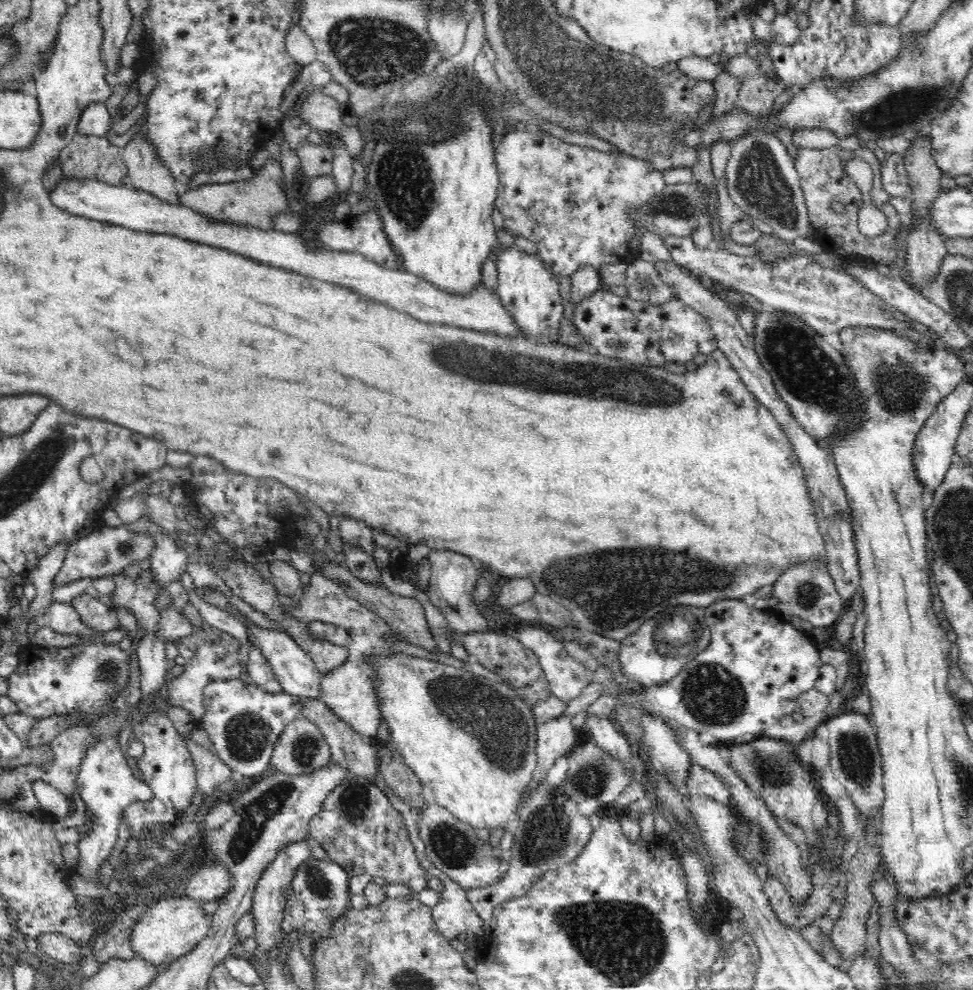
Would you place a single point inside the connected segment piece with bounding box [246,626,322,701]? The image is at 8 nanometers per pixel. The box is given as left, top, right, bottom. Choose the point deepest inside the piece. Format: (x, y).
(294, 669)

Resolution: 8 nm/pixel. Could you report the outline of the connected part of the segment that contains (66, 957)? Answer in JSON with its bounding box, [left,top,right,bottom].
[36,933,80,964]

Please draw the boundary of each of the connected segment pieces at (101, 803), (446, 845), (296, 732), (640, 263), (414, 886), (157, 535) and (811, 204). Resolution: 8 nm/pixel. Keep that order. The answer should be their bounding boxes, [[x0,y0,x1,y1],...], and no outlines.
[[73,734,154,883],[418,803,506,890],[271,715,332,775],[624,258,676,305],[309,775,431,894],[117,514,189,594],[794,144,903,265]]

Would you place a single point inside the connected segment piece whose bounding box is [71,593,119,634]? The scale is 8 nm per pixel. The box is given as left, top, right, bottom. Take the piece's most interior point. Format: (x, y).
(97, 616)

